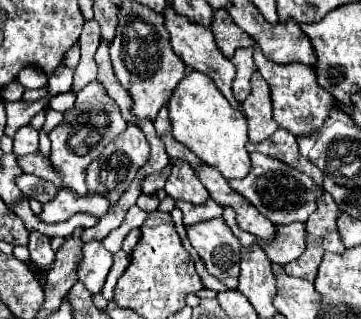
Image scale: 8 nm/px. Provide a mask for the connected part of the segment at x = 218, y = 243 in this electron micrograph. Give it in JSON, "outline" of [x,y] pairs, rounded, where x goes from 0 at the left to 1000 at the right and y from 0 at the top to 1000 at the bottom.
{"outline":[[[618,680],[557,693],[512,712],[535,781],[562,812],[573,850],[618,881],[634,906],[657,906],[662,868],[662,749],[640,730]]]}

